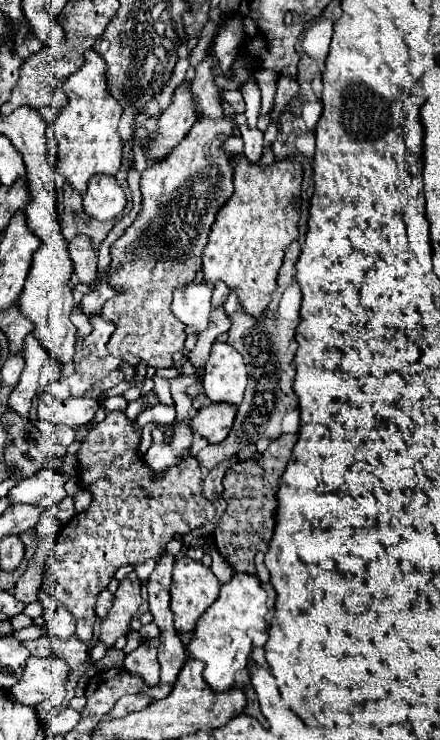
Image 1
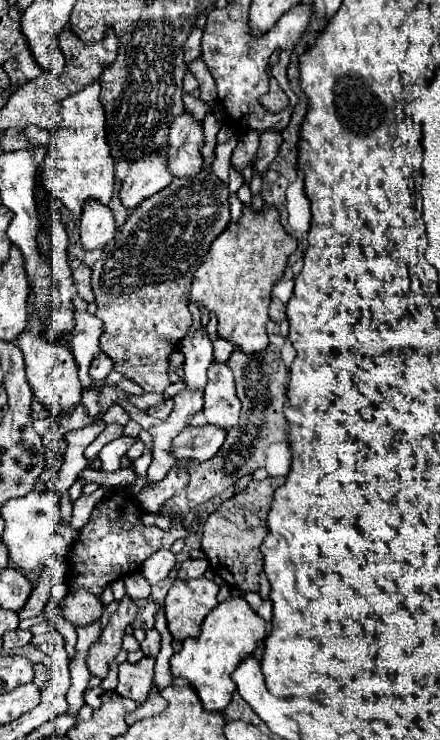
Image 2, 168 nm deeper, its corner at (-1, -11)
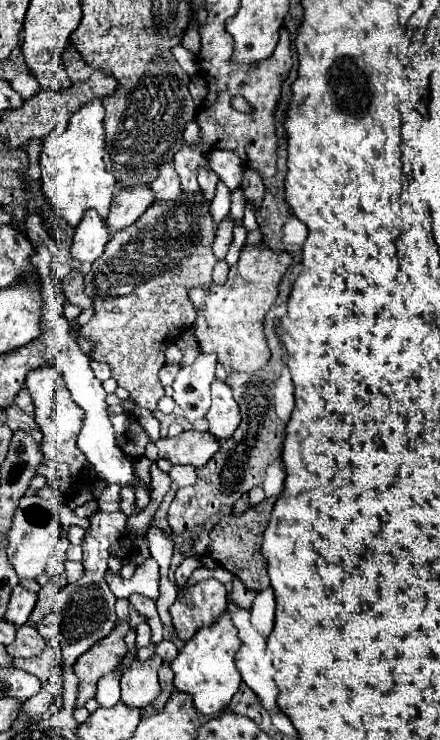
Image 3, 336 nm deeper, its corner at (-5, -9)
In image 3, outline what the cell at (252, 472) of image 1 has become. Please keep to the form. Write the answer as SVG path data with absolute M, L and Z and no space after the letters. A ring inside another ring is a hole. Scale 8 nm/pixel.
M266 498L266 500L258 502L254 508L248 508L240 516L234 516L234 514L222 516L218 520L218 524L210 530L208 556L218 566L222 566L228 572L232 572L234 576L238 576L246 588L258 590L258 592L270 586L268 572L266 572L266 560L264 560L262 552L260 552L260 544L262 544L262 534L264 534L264 530L268 526L268 520L270 520L272 504L274 504L274 498Z

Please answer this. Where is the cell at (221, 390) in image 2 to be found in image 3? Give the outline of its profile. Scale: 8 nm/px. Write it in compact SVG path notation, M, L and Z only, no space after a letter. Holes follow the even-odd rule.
M224 380L212 382L212 406L206 414L210 424L210 432L218 440L226 440L234 434L236 426L240 424L240 410L232 396L232 388Z

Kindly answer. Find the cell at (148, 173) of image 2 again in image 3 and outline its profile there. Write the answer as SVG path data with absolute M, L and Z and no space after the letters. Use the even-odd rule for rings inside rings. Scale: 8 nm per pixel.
M150 186L122 188L112 200L110 216L106 218L106 226L118 232L134 224L144 214L144 210L152 204L152 198L154 198L154 192Z

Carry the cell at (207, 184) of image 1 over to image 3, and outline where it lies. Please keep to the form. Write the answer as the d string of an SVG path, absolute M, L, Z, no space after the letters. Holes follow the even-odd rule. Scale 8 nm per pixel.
M198 190L190 196L180 194L176 200L152 204L136 224L116 232L104 254L92 264L90 274L84 276L84 292L94 300L94 318L82 326L82 334L96 340L92 358L110 364L118 386L126 388L140 408L154 412L158 400L164 396L164 388L158 378L158 370L164 366L164 348L174 344L196 320L196 310L188 300L188 290L212 282L212 270L216 266L212 250L214 240L216 224L210 214L210 202L204 202L204 192Z

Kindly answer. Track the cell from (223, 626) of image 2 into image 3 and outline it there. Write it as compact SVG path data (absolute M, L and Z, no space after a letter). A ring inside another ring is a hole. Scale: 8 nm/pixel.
M226 610L214 624L198 630L170 664L176 690L190 694L198 712L216 714L224 710L230 704L232 696L238 692L240 674L234 666L234 654L240 650L240 646L242 642L238 638L238 630L232 624L232 614Z

